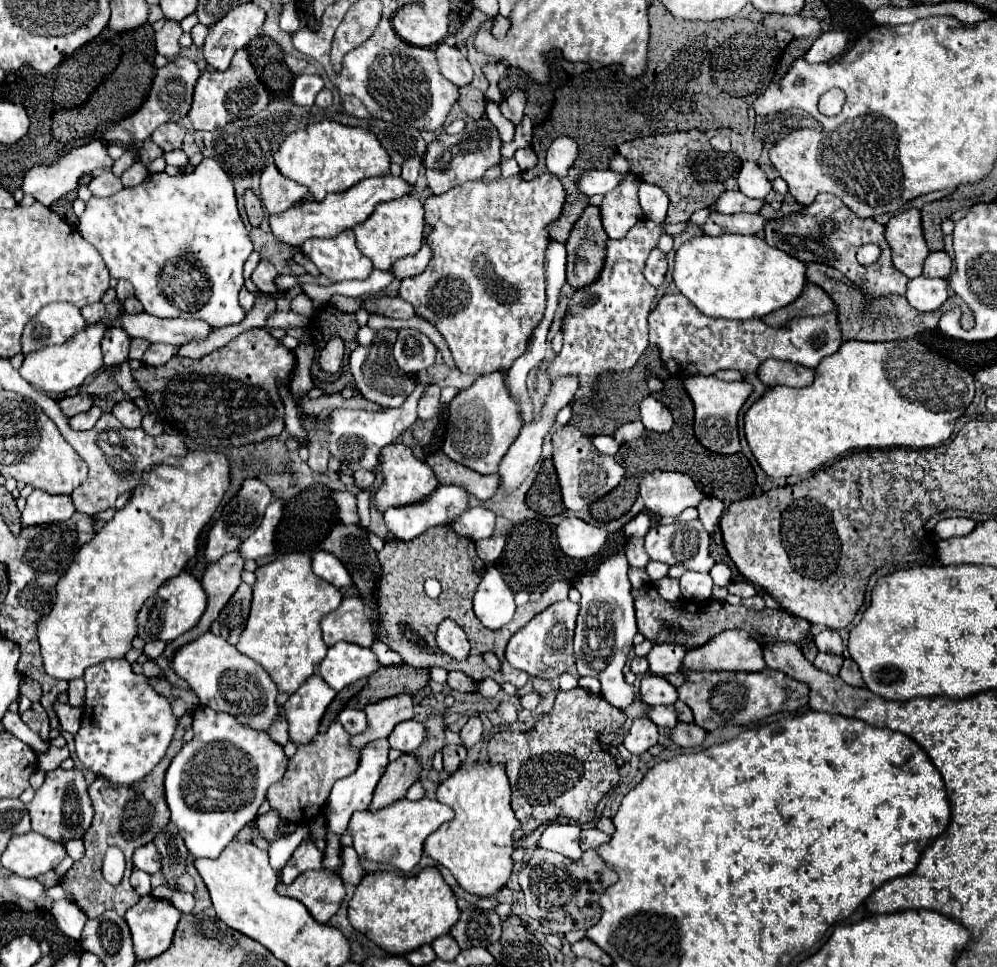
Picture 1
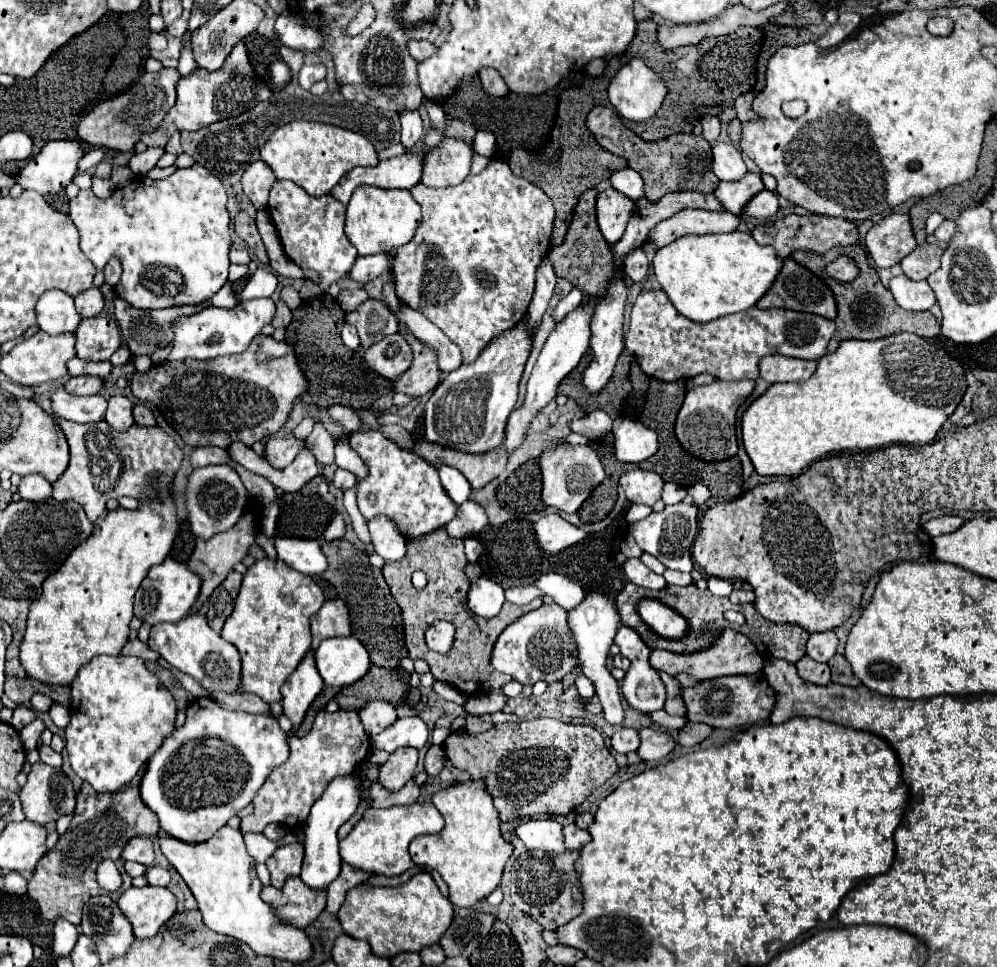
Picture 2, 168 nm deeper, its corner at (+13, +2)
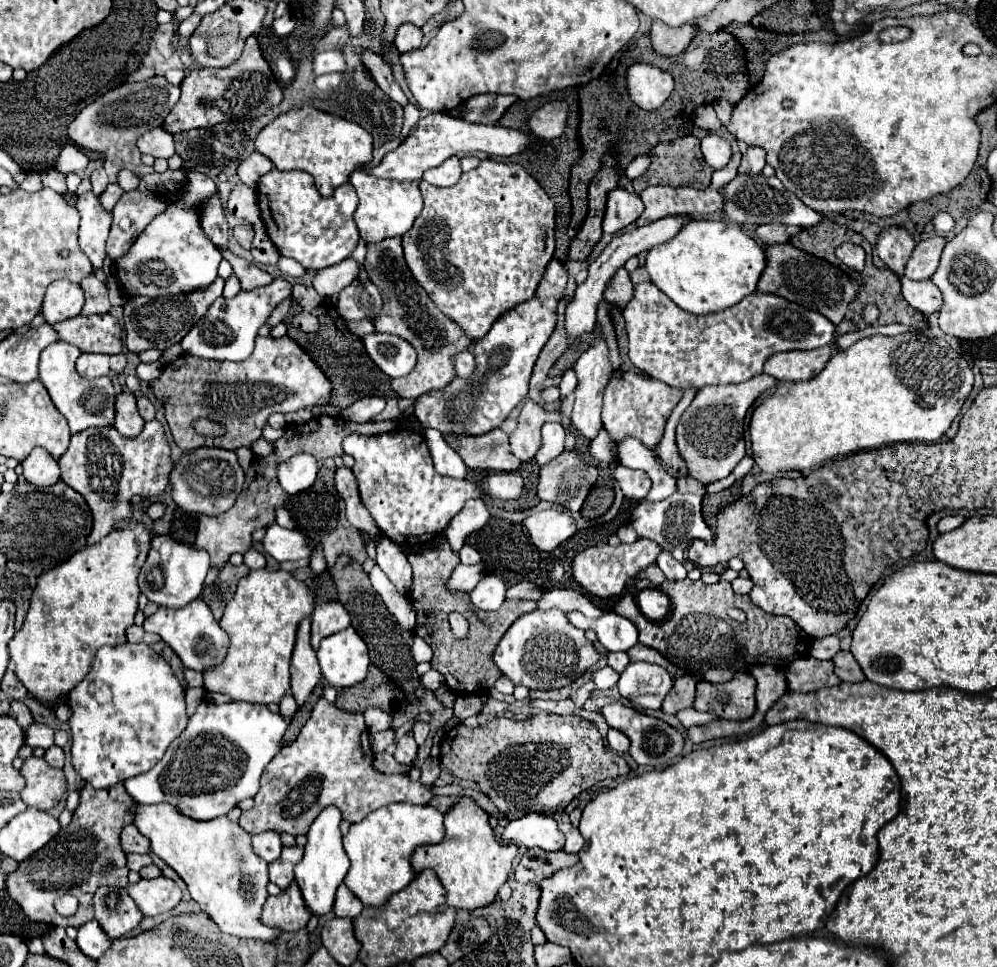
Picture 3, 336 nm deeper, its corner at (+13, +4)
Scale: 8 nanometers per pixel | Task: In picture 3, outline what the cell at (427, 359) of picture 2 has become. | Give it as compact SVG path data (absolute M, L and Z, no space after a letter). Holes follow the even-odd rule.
M389 237L377 245L367 245L367 257L365 257L365 271L369 279L379 287L381 297L383 297L383 309L381 315L377 315L375 329L381 333L393 333L409 341L415 351L417 351L417 365L415 369L399 379L391 381L393 391L399 397L405 399L417 399L423 393L443 389L453 381L455 375L455 365L453 357L473 345L457 325L445 317L437 305L433 305L429 293L417 285L415 277L409 273L409 267L405 265L403 257L403 247L401 247L401 237Z

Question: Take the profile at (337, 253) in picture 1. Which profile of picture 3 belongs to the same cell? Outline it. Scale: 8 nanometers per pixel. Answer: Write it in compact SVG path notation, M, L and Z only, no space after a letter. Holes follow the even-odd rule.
M271 169L269 173L265 173L265 177L261 177L259 185L257 185L257 199L259 199L259 209L261 209L261 219L265 223L267 235L269 239L275 243L277 251L283 257L291 257L295 261L299 261L305 269L323 269L323 267L331 267L337 265L339 261L347 259L351 255L351 251L355 249L357 241L359 241L359 233L357 233L357 225L353 221L353 213L359 205L359 197L353 189L351 183L345 183L341 187L335 189L333 197L325 199L319 195L315 181L309 173L305 171L279 171L279 169Z

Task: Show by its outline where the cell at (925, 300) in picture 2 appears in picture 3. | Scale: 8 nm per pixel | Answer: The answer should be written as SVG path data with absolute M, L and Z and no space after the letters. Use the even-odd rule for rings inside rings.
M903 277L901 287L903 287L903 297L907 299L907 303L911 307L915 307L917 311L921 311L923 315L931 315L931 313L941 309L943 297L941 297L941 291L937 289L937 285L933 285L931 279L913 281L913 279Z

